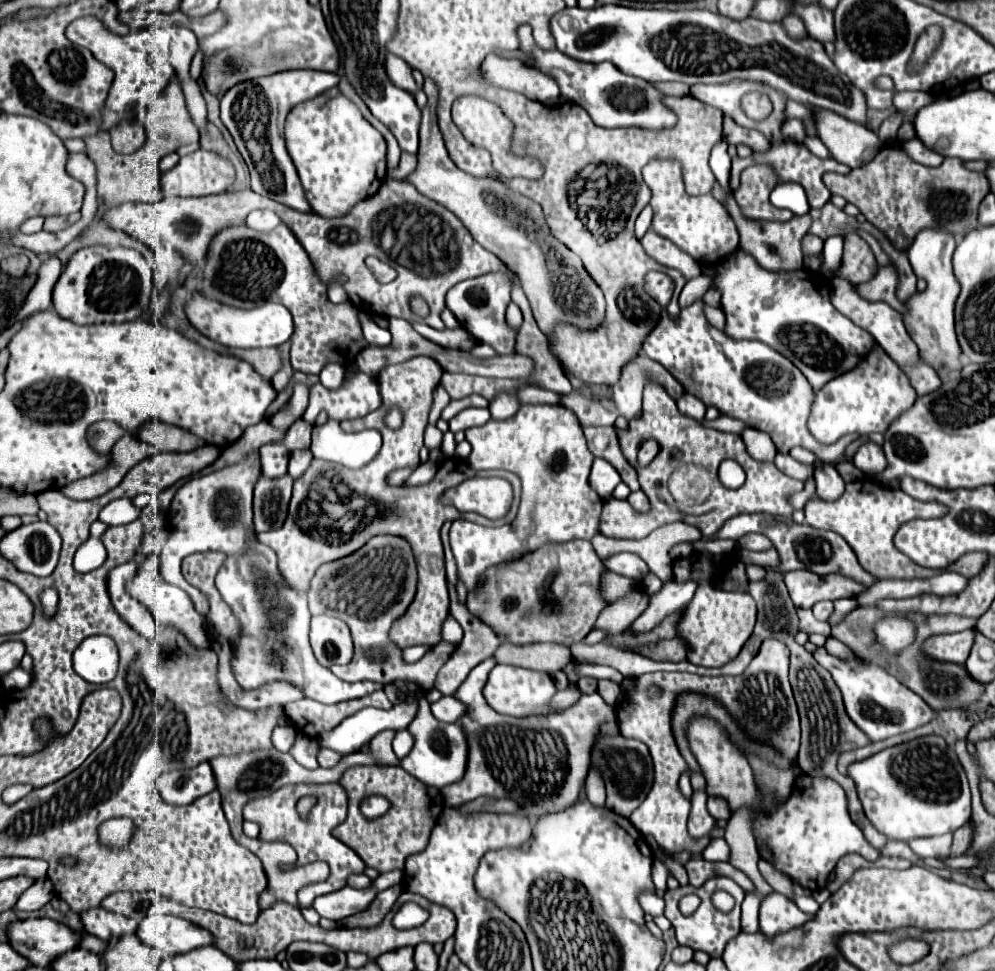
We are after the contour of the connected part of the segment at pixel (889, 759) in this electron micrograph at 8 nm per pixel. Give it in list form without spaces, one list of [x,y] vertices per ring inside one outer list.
[[[923,736],[923,738],[915,738],[911,742],[903,742],[903,744],[885,748],[865,760],[853,762],[847,768],[847,776],[853,778],[853,782],[857,786],[857,794],[863,804],[867,820],[889,840],[909,842],[913,838],[955,832],[969,818],[971,794],[969,794],[967,776],[963,772],[963,766],[959,764],[955,752],[947,746],[947,742],[941,736]]]

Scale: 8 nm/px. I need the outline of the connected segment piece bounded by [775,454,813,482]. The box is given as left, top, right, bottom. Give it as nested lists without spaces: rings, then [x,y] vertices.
[[[777,454],[775,466],[777,466],[781,472],[785,472],[787,476],[797,478],[797,480],[803,480],[803,482],[807,482],[807,478],[813,476],[813,466],[801,464],[801,462],[793,460],[789,454],[785,454],[785,456],[783,456],[783,454]]]

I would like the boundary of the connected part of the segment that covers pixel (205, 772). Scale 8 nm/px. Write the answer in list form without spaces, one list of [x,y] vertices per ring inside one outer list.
[[[209,762],[199,764],[195,768],[171,770],[163,776],[159,776],[155,784],[157,784],[157,790],[161,792],[163,800],[169,804],[177,804],[177,806],[189,804],[217,788]]]

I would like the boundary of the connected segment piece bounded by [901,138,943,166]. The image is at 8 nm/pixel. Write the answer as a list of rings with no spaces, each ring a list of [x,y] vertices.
[[[917,138],[913,140],[907,140],[907,142],[901,142],[901,150],[917,164],[923,164],[923,166],[939,166],[943,162],[943,156],[925,148]]]

